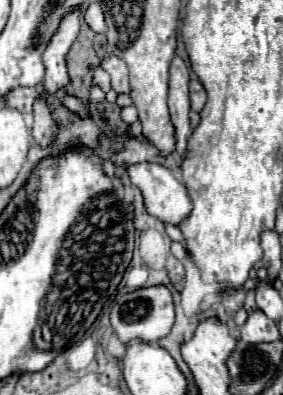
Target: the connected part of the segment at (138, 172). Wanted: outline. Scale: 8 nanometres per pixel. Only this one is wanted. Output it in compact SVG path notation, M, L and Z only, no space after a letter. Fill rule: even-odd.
M138 162L138 164L126 164L126 172L132 180L134 186L140 188L142 196L144 196L144 206L146 212L160 218L166 224L178 224L186 214L190 214L190 196L186 196L186 188L184 184L162 164L156 162Z

